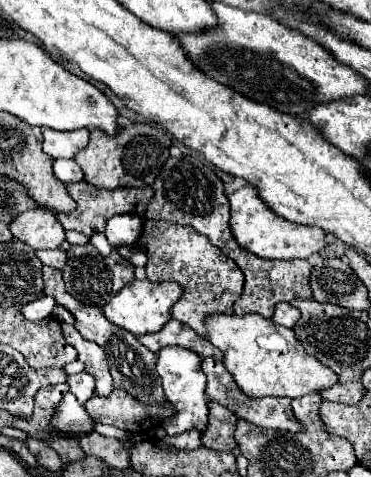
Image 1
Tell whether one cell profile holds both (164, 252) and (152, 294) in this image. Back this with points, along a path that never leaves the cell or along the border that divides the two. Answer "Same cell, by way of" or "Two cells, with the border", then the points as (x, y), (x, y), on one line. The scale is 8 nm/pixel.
Two cells, with the border (147, 278), (152, 283), (157, 284), (176, 283), (183, 289), (181, 300), (177, 301), (171, 309), (172, 318)

